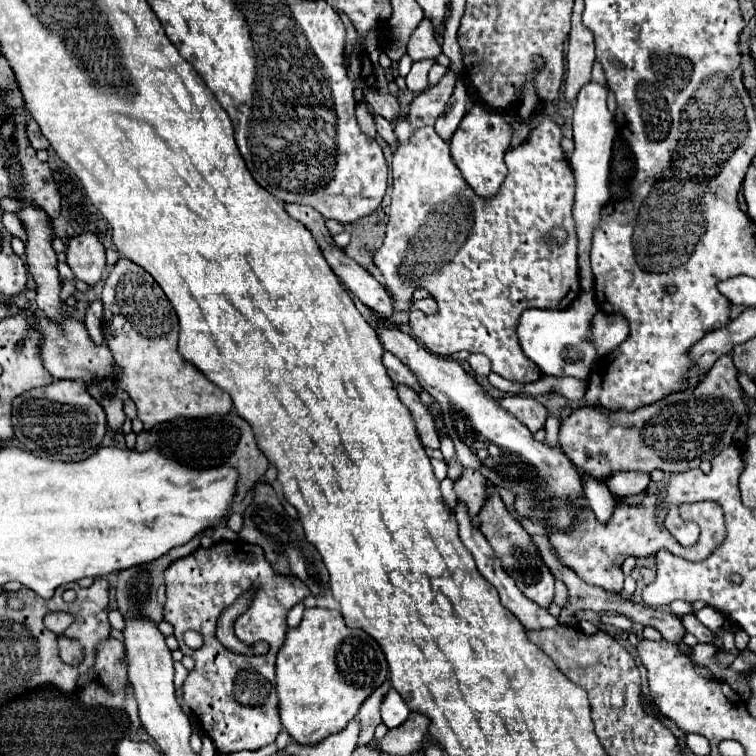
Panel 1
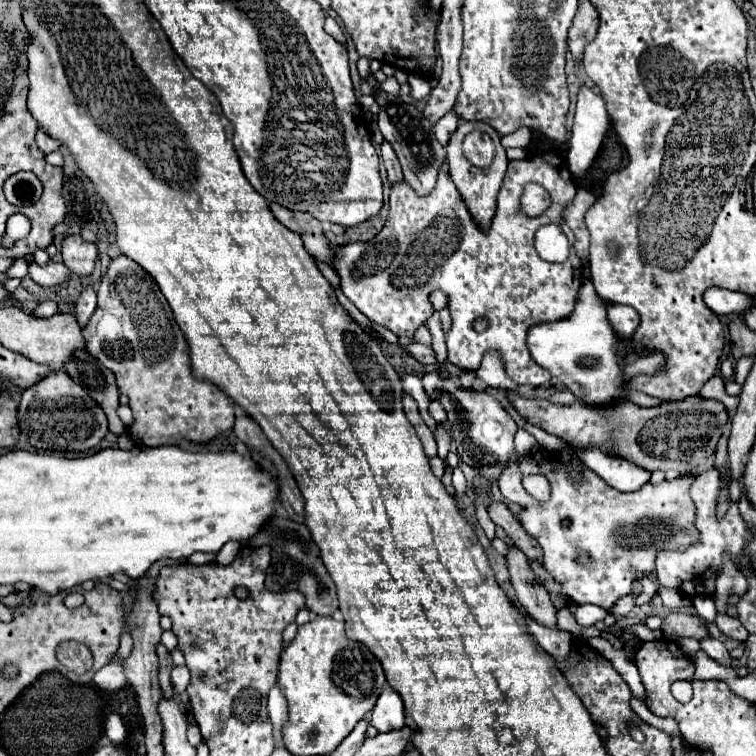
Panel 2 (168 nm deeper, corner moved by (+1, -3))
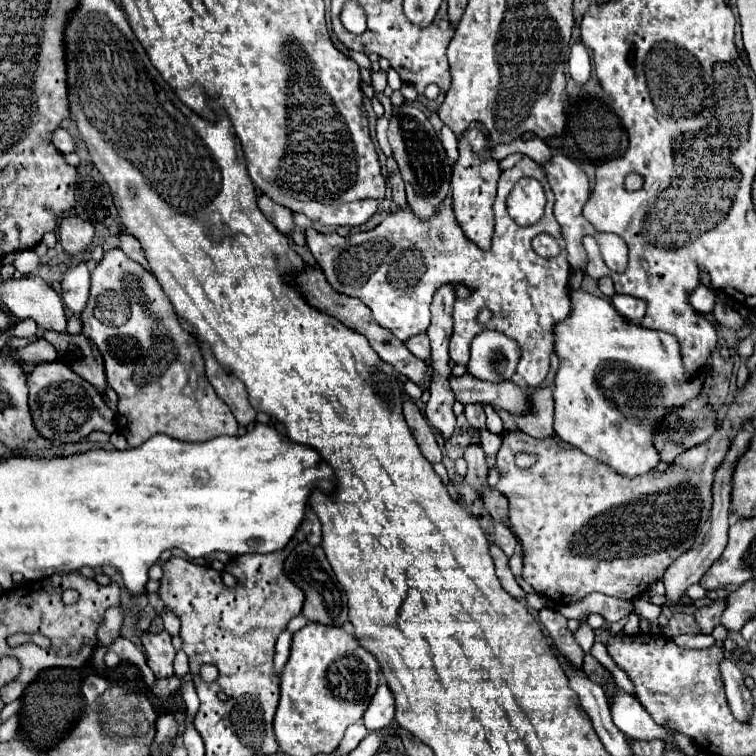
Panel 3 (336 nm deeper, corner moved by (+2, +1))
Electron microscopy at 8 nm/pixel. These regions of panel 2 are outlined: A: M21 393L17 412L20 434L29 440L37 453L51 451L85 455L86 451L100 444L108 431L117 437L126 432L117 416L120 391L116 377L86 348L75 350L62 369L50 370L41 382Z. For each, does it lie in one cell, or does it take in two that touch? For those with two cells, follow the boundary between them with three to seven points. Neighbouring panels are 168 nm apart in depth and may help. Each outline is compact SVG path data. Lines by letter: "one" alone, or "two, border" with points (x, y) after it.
A: two, border (61, 369), (80, 384), (102, 408), (106, 414), (109, 430)

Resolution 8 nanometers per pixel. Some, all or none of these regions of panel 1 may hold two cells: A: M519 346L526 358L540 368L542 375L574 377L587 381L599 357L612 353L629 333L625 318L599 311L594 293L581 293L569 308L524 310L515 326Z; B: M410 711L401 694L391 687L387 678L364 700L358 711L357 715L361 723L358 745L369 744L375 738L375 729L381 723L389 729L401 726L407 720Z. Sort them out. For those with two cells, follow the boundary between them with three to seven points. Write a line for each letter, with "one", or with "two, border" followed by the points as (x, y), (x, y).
A: two, border (599, 311), (592, 317), (589, 330), (590, 342), (598, 357)
B: two, border (390, 686), (380, 704), (380, 718), (382, 722)

